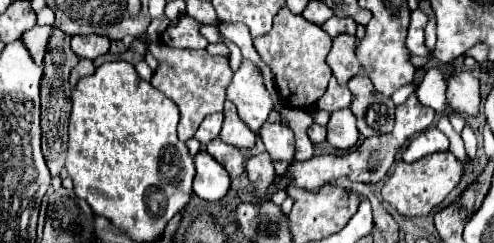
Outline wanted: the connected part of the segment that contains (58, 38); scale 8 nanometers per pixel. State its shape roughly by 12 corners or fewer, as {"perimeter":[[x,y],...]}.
{"perimeter":[[54,28],[42,78],[42,154],[64,168],[70,70],[78,56]]}

